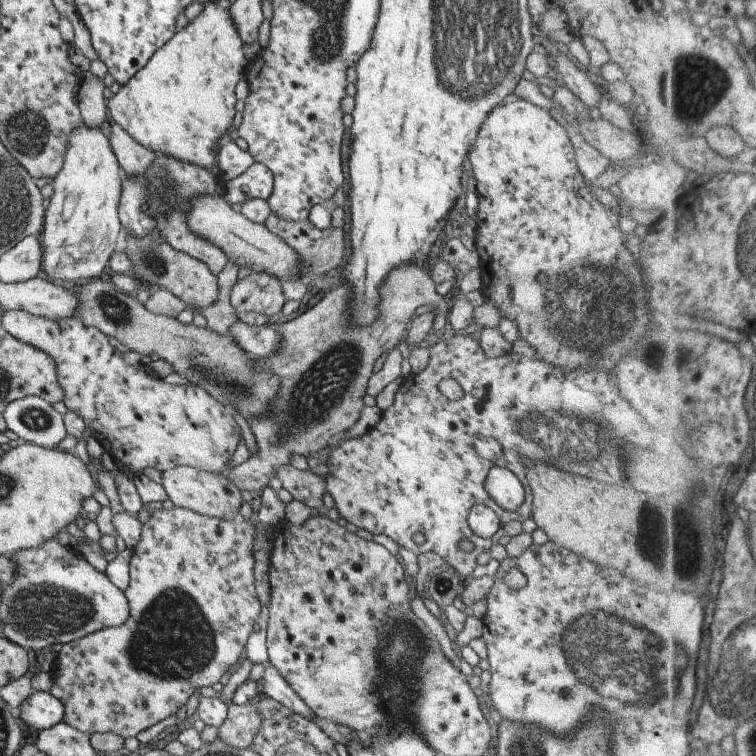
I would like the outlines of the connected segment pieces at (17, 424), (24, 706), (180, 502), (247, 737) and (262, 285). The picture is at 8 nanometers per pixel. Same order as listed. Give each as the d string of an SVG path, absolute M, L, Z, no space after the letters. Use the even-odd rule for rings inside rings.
M38 396L11 401L1 414L7 429L37 447L49 449L65 438L61 415Z
M33 691L17 708L16 714L36 731L49 728L62 720L64 708L48 692Z
M179 465L161 472L161 486L168 499L175 507L185 507L196 513L215 517L229 518L231 514L239 513L243 502L239 497L239 489L226 477L225 474L208 473L187 465Z
M255 702L245 705L231 704L226 719L218 728L217 737L230 749L247 749L259 726L260 716L257 716Z
M251 272L230 289L230 305L238 312L256 312L273 316L281 312L286 302L281 293L281 281L271 275Z

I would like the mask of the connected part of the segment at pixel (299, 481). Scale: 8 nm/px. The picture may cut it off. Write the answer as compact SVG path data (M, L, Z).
M291 465L277 468L273 473L281 481L282 487L289 492L295 501L302 502L305 506L323 512L321 496L324 490L325 477L313 474L310 469L300 471Z

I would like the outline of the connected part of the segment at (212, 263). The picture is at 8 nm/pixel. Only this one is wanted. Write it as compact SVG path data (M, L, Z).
M154 152L154 163L142 175L127 177L123 175L118 204L118 219L121 228L131 236L145 236L153 229L157 229L162 237L179 252L200 260L216 276L227 262L224 252L220 248L209 244L206 240L195 236L186 225L188 200L193 195L222 194L226 182L220 178L220 170L214 163L211 169L202 169L194 164L166 157Z

